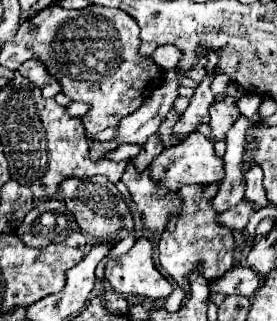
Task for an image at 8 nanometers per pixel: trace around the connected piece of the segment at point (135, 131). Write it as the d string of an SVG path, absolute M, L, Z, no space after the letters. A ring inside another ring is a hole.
M178 71L178 79L170 79L170 81L164 79L160 83L160 87L156 87L152 91L152 95L144 101L144 105L138 111L126 115L120 121L118 133L114 139L92 143L92 161L104 159L106 153L118 149L124 143L144 145L148 141L148 137L158 131L158 125L162 123L166 113L172 109L176 97L178 97L178 87L180 87L182 77L184 77L184 73Z

